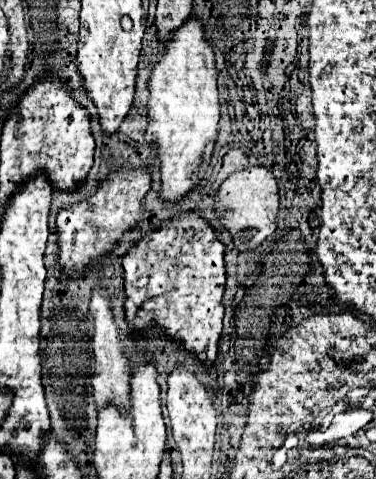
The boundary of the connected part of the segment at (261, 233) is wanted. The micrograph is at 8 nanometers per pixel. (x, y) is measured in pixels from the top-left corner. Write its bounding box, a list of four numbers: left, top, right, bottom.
[217,167,279,251]

